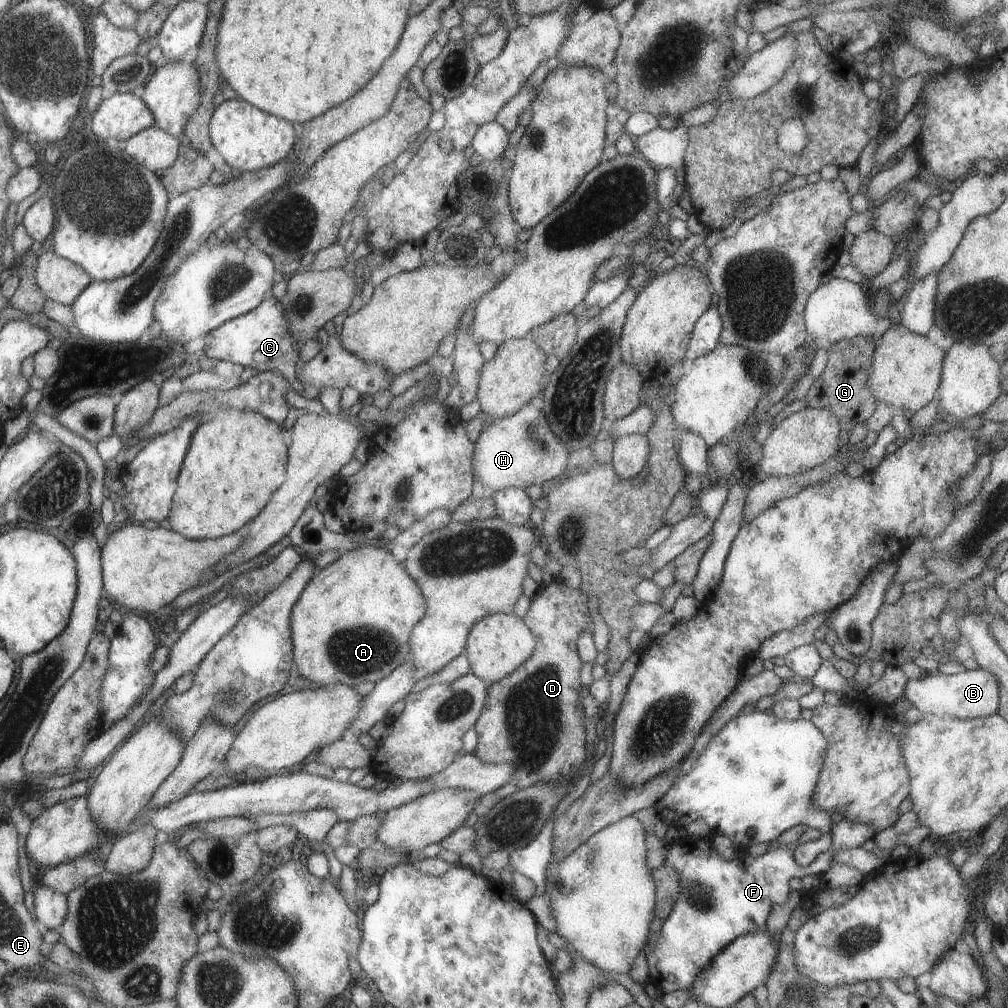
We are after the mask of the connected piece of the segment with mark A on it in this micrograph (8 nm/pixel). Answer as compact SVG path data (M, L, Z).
M365 545L342 552L331 564L318 570L295 601L289 617L293 663L299 676L321 687L345 684L355 688L361 682L377 682L411 656L411 629L425 614L425 600L415 580L405 572L391 552Z

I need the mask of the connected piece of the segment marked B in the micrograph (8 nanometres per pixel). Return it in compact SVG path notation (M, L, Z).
M983 668L975 670L965 669L952 675L936 676L923 674L916 679L907 679L903 688L903 695L920 713L937 716L951 716L951 718L973 719L995 714L998 708L999 691L997 680L991 672Z

